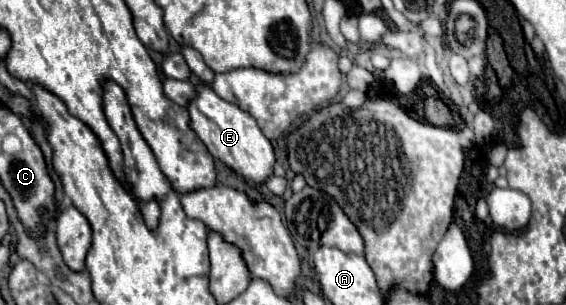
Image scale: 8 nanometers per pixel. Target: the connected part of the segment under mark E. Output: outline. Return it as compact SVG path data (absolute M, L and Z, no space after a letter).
M196 83L194 87L196 87L196 99L188 103L188 113L190 113L190 125L200 137L200 141L208 147L212 157L226 163L244 179L252 179L254 183L264 183L272 175L272 165L276 157L270 141L262 135L252 115L236 107L234 103L228 103L222 97L218 97L214 89L206 83Z

